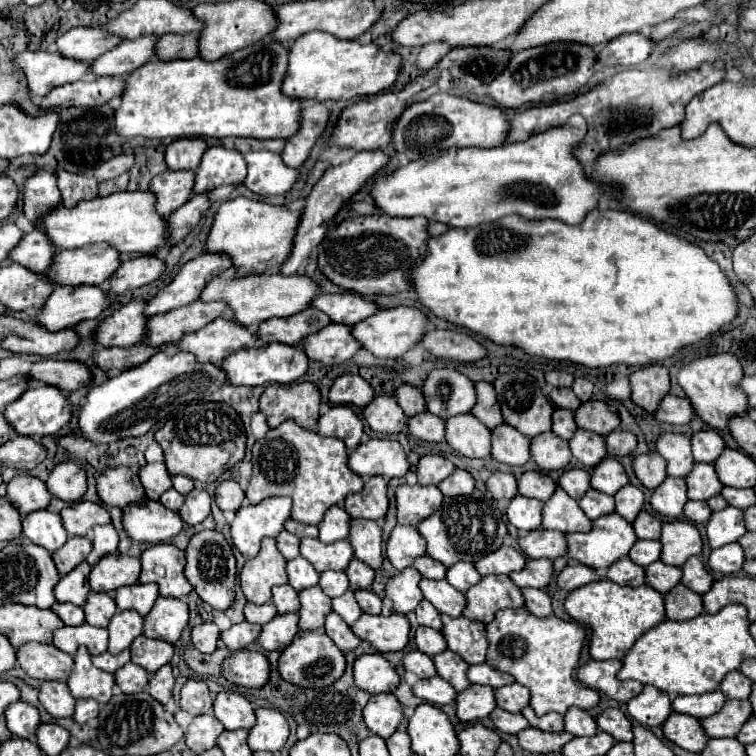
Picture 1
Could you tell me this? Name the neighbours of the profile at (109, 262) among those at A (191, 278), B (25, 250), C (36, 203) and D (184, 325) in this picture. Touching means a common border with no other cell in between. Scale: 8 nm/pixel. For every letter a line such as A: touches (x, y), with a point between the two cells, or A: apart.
A: apart
B: touches (49, 262)
C: apart
D: apart

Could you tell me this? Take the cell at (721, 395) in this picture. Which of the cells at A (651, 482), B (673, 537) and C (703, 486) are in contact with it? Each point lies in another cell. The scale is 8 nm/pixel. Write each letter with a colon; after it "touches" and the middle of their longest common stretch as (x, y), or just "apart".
A: apart
B: apart
C: apart

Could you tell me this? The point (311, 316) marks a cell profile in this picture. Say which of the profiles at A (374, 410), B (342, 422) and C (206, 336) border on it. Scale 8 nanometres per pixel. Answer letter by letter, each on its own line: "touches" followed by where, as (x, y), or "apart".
A: apart
B: apart
C: touches (256, 336)

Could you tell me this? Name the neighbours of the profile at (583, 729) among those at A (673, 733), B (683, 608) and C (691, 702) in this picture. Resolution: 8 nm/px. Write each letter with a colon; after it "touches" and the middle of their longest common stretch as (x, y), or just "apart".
A: apart
B: apart
C: apart

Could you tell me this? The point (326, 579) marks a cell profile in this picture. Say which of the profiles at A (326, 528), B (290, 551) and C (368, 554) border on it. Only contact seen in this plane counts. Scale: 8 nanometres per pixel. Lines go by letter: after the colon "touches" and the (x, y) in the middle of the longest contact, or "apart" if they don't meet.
A: apart
B: apart
C: apart

